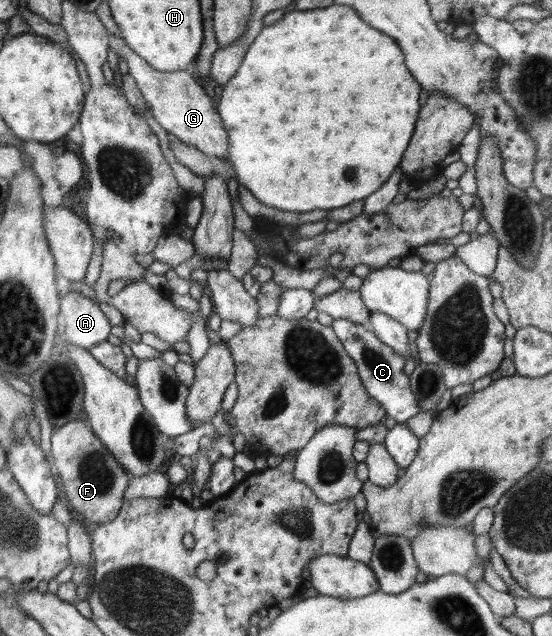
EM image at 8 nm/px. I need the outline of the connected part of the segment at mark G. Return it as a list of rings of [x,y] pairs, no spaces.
[[[109,35],[109,50],[125,59],[128,74],[135,78],[139,90],[146,100],[146,104],[153,112],[153,118],[165,128],[168,133],[174,134],[185,144],[194,146],[207,156],[224,158],[228,156],[228,136],[218,113],[217,107],[211,97],[205,93],[204,88],[193,78],[191,70],[177,72],[159,72],[150,64],[144,62],[129,46],[125,40],[116,35]]]

